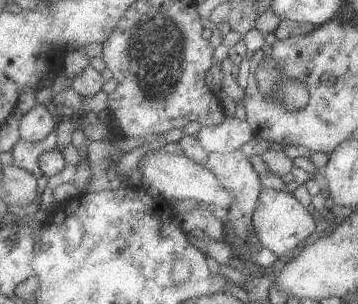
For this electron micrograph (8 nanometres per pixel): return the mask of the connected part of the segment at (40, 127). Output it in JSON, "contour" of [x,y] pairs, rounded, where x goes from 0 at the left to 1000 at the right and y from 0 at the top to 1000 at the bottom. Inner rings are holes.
{"contour":[[[106,342],[61,382],[56,451],[89,470],[117,464],[156,424],[159,401],[123,345]]]}

